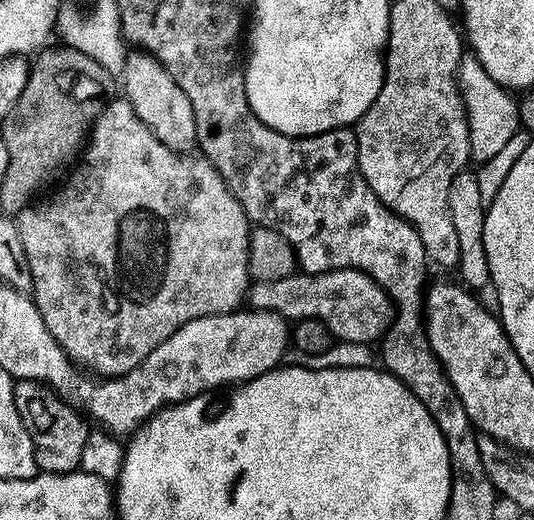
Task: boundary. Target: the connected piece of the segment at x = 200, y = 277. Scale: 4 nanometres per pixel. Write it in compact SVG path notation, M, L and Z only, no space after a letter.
M113 98L103 107L91 128L81 159L70 169L66 179L47 195L22 208L17 217L21 242L25 245L25 254L29 257L29 270L33 274L31 292L45 326L49 326L49 334L53 334L53 338L63 347L67 357L88 373L99 378L123 376L141 362L145 362L145 358L149 358L149 354L153 354L153 350L157 350L157 346L161 346L161 342L165 342L169 334L185 326L185 322L193 318L236 311L242 305L239 303L248 299L249 285L252 283L249 272L249 244L253 225L247 219L241 202L228 190L221 174L217 174L217 170L207 161L206 156L175 152L162 144L153 134L153 130L149 130L149 126L141 122L137 110L133 110L127 99Z

